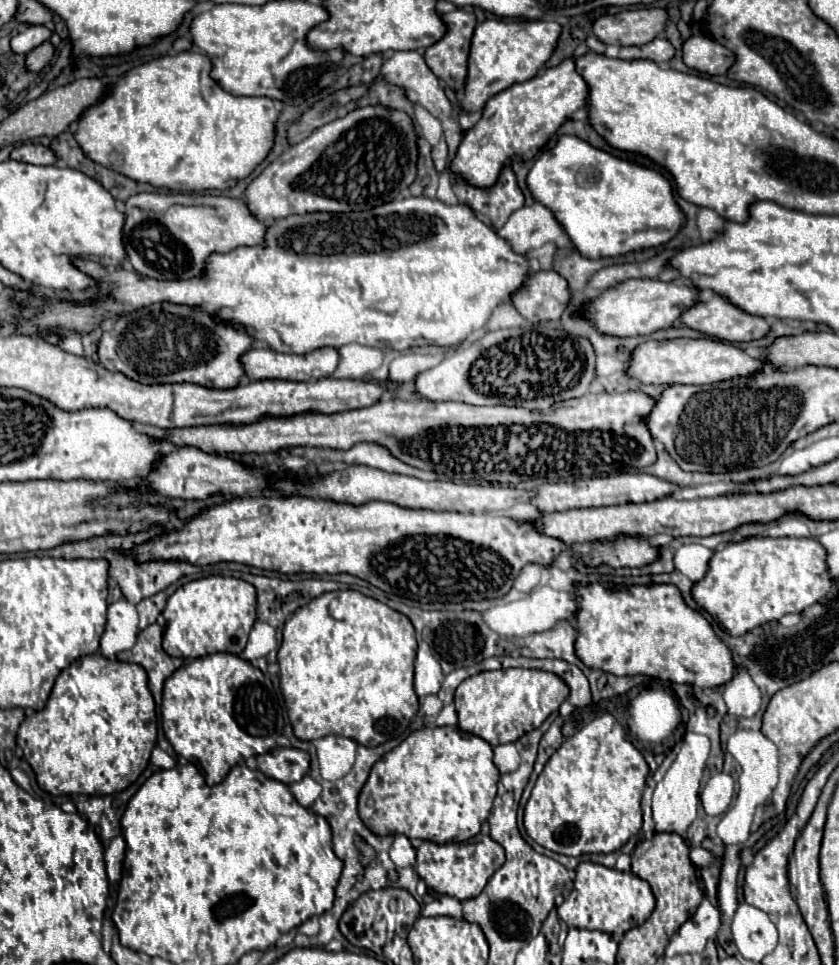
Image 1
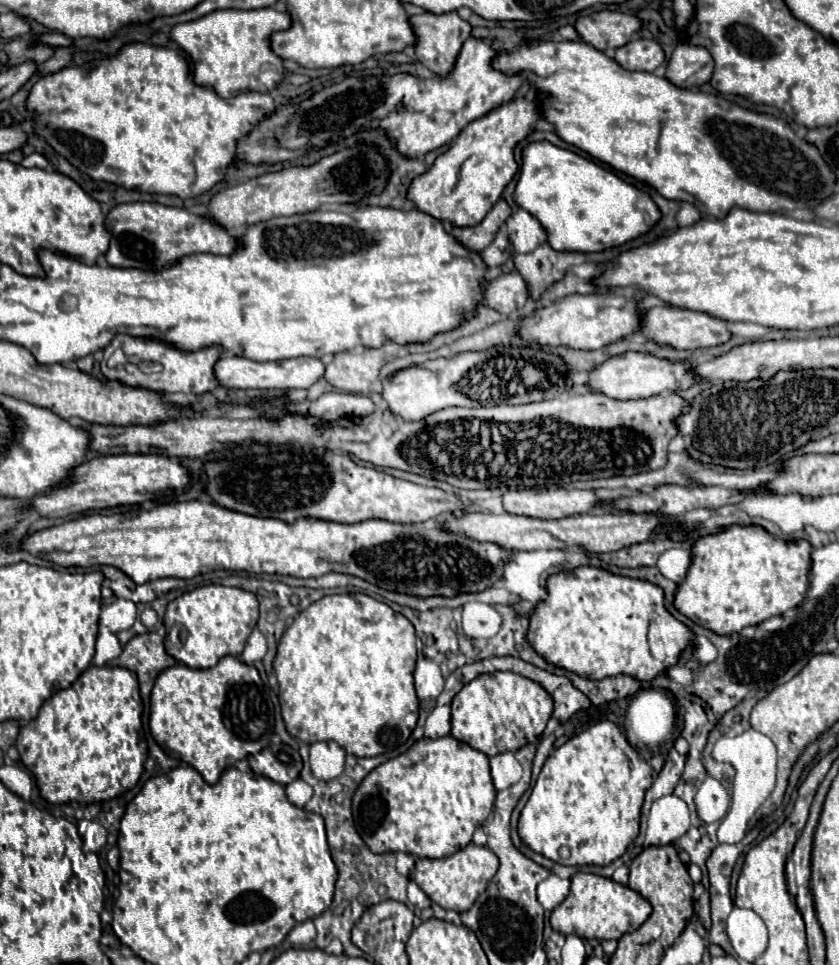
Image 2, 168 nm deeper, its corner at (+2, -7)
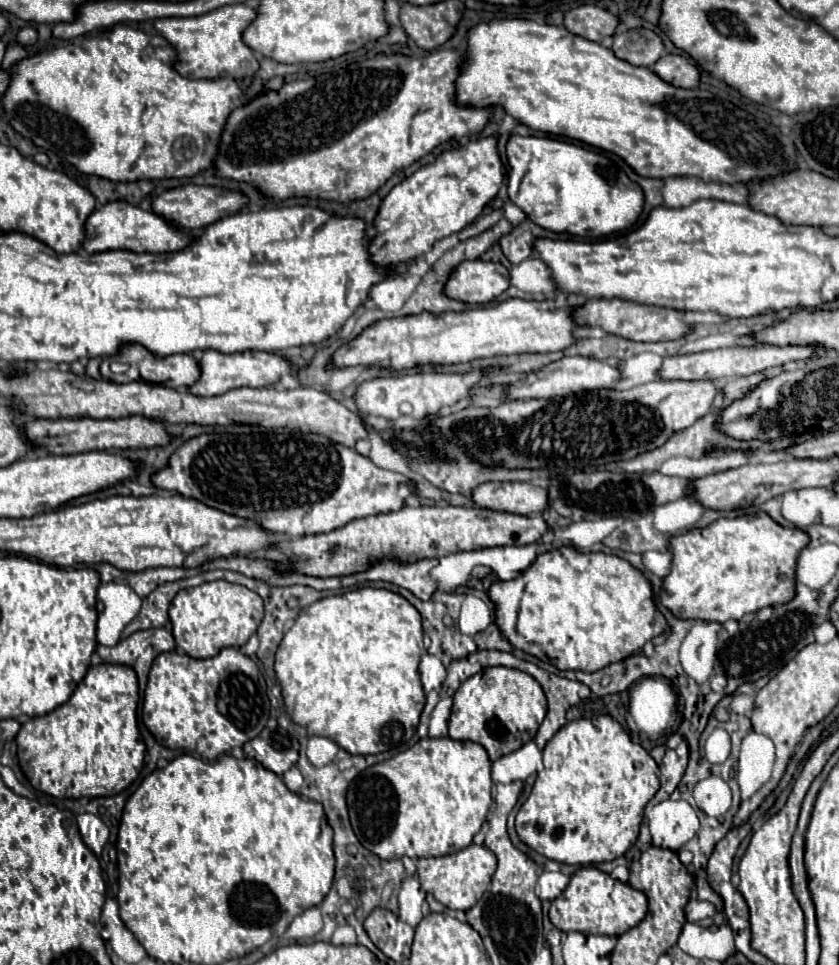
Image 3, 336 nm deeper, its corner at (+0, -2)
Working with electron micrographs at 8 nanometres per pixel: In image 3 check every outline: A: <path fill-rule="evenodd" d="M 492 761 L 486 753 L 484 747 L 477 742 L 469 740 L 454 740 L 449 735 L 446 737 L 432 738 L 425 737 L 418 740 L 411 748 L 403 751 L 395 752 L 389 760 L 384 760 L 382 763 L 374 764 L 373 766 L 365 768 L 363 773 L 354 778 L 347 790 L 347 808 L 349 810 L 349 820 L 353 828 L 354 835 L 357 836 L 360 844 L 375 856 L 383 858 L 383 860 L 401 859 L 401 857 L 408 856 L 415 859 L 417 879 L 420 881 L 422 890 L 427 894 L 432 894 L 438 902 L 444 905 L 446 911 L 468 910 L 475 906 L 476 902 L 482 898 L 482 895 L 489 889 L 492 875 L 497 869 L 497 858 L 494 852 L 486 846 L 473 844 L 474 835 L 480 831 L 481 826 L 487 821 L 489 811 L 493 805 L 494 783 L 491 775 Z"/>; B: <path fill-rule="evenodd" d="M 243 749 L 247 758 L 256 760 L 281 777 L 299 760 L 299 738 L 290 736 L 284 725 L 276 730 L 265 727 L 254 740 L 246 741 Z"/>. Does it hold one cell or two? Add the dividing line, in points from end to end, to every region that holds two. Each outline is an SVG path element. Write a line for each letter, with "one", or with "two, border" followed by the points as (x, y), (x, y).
A: two, border (472, 843), (445, 855), (424, 856), (415, 859)
B: one

